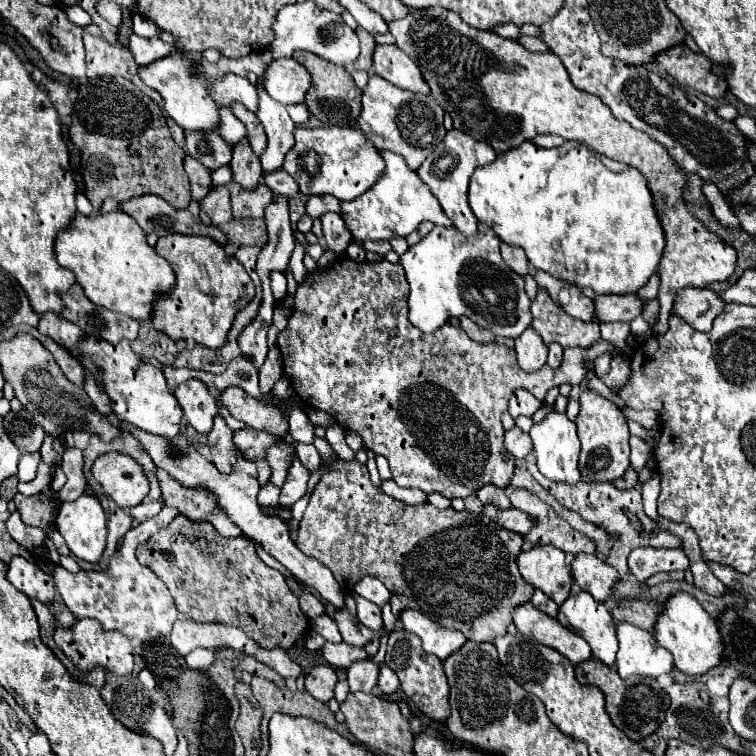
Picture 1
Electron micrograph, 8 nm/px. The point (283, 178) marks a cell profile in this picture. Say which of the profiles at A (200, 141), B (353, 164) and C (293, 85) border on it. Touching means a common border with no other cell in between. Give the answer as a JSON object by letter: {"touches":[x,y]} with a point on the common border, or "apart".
{"A":"apart","B":{"touches":[292,178]},"C":"apart"}

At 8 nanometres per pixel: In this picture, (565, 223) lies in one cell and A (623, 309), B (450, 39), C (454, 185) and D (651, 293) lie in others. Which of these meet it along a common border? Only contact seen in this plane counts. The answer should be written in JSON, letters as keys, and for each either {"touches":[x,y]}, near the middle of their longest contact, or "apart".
{"A":{"touches":[616,294]},"B":{"touches":[646,184]},"C":{"touches":[468,185]},"D":{"touches":[644,284]}}

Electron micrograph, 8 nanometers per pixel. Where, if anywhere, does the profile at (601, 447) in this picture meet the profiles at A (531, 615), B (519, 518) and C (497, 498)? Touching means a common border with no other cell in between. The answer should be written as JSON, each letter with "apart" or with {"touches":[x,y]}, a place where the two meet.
{"A":"apart","B":"apart","C":"apart"}

